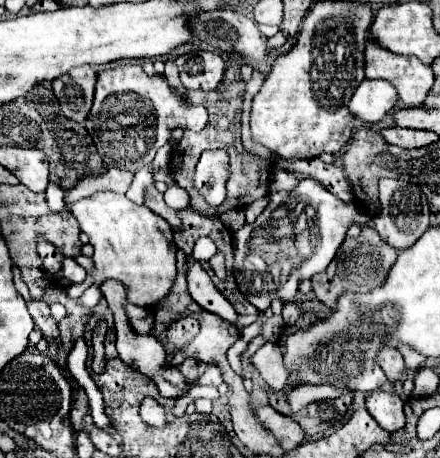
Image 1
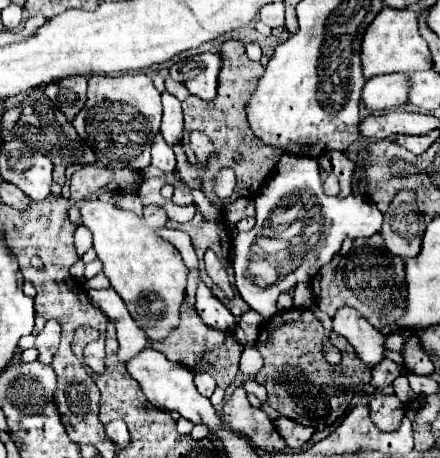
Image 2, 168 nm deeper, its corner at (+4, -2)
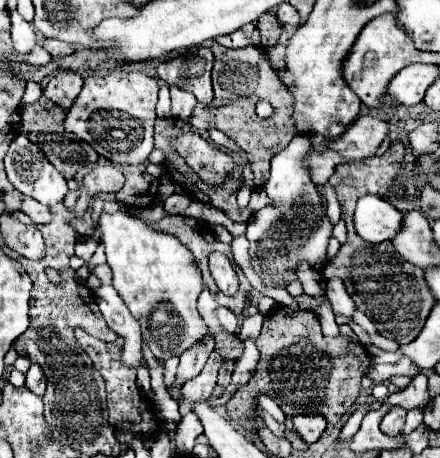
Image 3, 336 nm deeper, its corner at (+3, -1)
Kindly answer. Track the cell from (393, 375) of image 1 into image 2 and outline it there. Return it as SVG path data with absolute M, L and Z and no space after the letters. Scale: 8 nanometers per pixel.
M342 307L334 315L334 331L348 339L362 361L376 367L384 359L384 335L376 331L356 309Z

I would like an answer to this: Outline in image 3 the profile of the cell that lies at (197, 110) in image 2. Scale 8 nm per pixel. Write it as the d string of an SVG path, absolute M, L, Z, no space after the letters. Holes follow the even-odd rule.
M221 44L211 46L215 54L213 64L213 90L215 98L211 104L197 104L189 124L191 128L217 128L233 138L249 156L253 168L253 188L261 188L269 178L269 160L281 148L285 148L291 140L291 94L271 70L265 52L257 46L245 48L225 48ZM267 100L273 106L273 114L269 118L259 118L255 112L255 104Z

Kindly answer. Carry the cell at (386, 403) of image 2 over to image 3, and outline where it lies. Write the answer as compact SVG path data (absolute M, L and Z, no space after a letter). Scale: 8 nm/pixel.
M391 406L389 412L381 420L381 430L389 436L397 436L405 422L405 410L401 406Z

